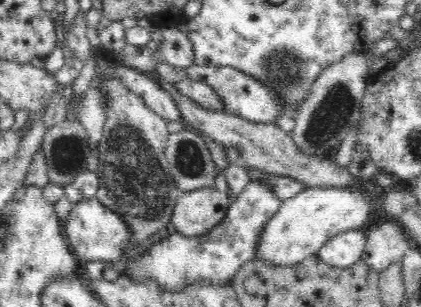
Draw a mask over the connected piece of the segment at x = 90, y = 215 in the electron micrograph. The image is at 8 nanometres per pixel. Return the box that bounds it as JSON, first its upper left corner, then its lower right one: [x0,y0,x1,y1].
[62,197,130,264]

